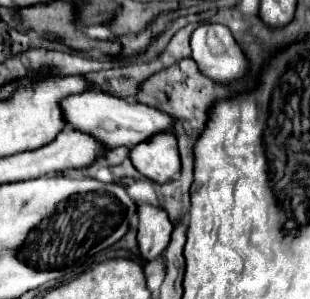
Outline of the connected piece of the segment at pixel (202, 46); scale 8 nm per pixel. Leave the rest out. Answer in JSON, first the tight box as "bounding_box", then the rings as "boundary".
{"bounding_box":[192,23,248,81],"boundary":[[[218,23],[200,25],[192,33],[192,59],[212,81],[232,81],[246,75],[248,61],[228,27]]]}

